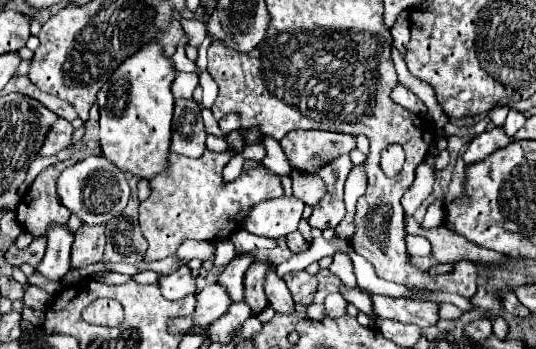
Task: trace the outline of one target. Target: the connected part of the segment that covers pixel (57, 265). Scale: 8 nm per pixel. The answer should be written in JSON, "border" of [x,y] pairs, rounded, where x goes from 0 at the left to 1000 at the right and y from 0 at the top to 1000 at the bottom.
{"border":[[[97,642],[97,653],[90,653],[90,665],[86,665],[86,682],[90,682],[86,734],[67,762],[67,774],[75,785],[82,785],[93,802],[112,802],[131,774],[134,676],[138,676],[138,665],[127,648]]]}

